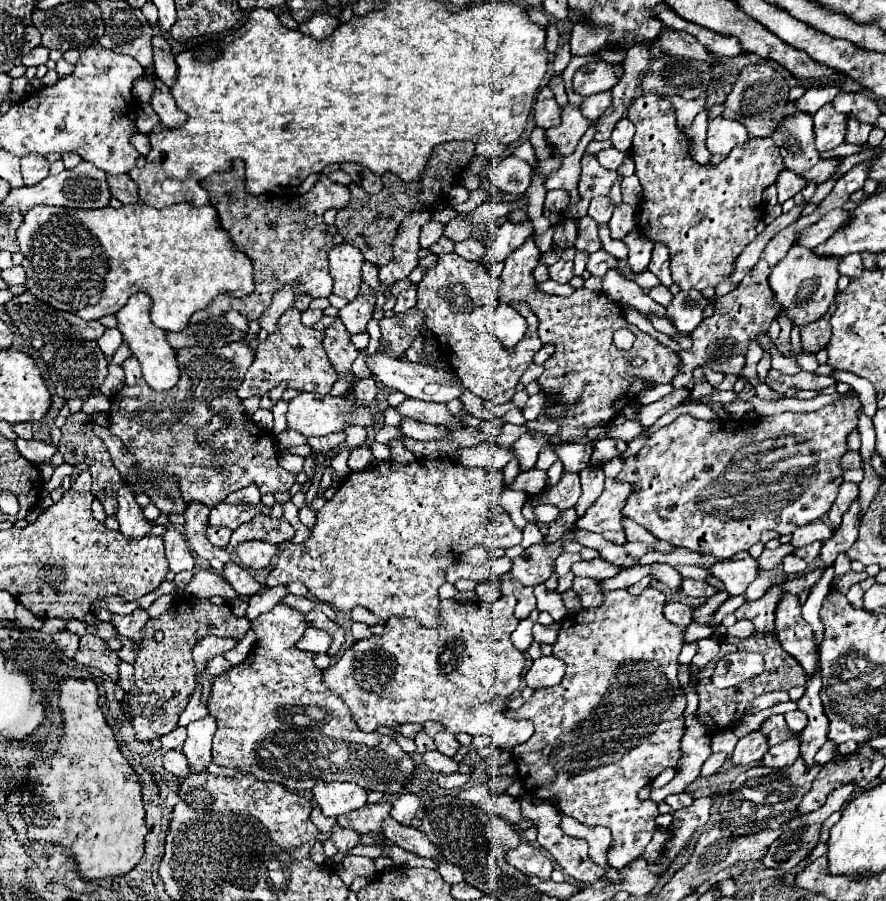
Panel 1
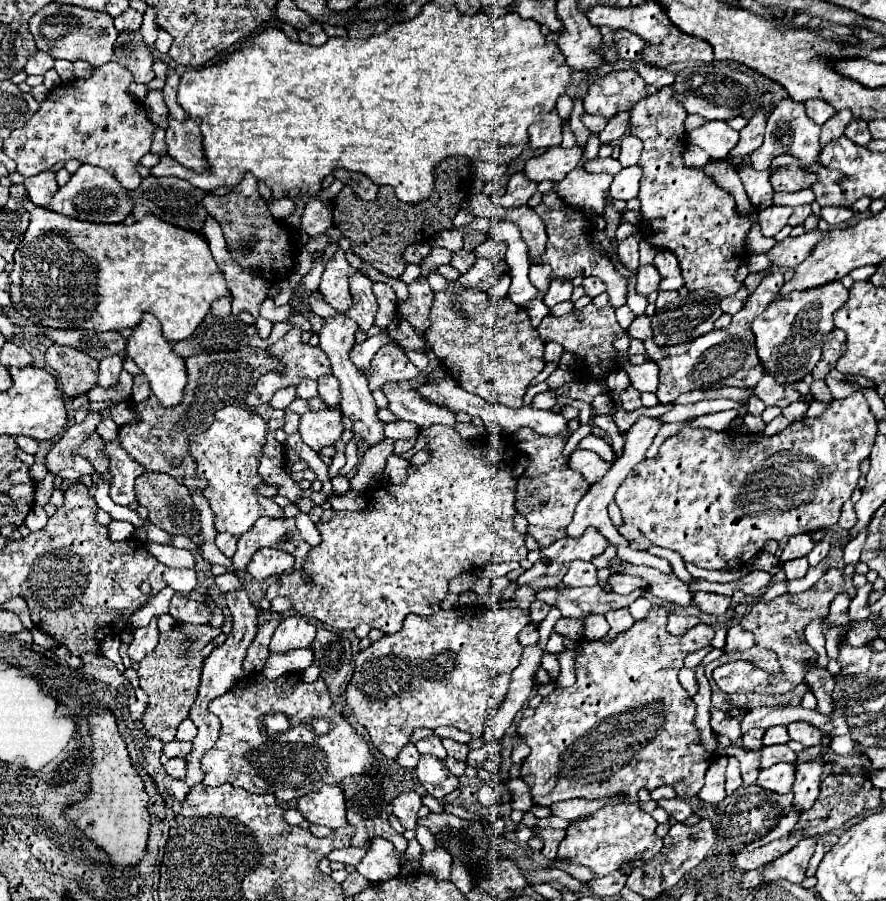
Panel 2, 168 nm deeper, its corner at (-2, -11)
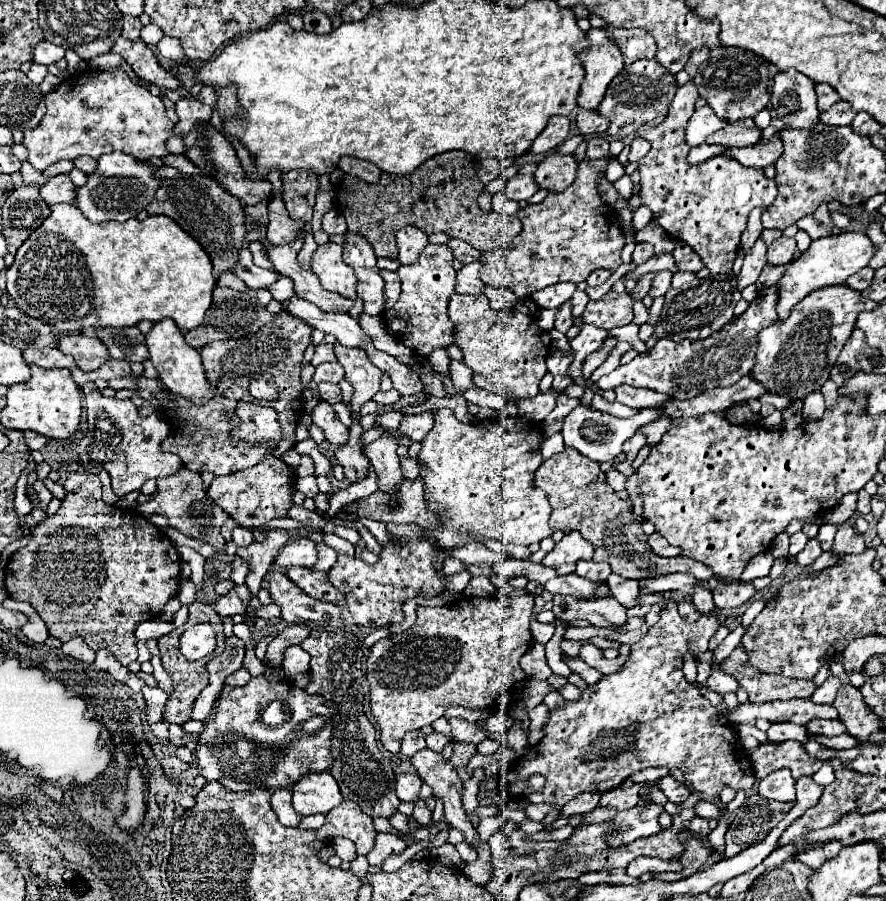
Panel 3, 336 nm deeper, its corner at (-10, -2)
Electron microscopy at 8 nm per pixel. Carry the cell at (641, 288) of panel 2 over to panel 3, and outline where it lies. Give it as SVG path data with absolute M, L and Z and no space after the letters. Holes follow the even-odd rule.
M660 271L660 273L656 273L656 277L652 279L652 285L650 285L648 295L650 295L652 299L664 295L664 293L670 289L670 279L672 279L672 273L670 273L670 271Z

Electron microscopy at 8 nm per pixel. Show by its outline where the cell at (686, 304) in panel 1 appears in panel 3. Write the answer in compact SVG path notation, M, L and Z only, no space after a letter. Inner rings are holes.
M708 275L704 279L694 279L678 289L670 289L664 295L664 307L656 323L656 335L672 341L684 339L706 339L714 331L722 329L734 317L734 305L740 301L740 291L734 275Z

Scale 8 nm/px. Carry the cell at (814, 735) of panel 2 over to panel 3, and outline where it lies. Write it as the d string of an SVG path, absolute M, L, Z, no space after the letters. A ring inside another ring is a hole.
M814 719L812 723L806 725L806 729L808 729L810 735L826 735L826 737L846 733L844 723L840 723L838 719L834 719L834 721L828 721L828 719Z

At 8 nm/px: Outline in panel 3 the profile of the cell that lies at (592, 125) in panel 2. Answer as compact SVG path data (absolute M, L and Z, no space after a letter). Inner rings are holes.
M580 109L576 115L576 123L582 135L602 135L608 131L608 119L604 119L598 111Z

